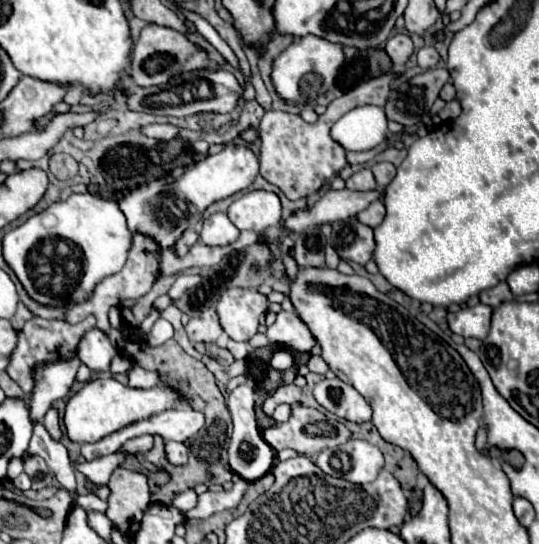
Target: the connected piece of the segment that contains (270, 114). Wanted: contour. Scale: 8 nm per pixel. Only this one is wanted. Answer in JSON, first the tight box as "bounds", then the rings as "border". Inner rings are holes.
{"bounds":[258,74,394,200],"border":[[[384,74],[384,76],[372,78],[372,80],[356,86],[356,90],[352,88],[344,96],[330,102],[328,110],[322,116],[318,116],[318,120],[314,124],[304,122],[298,114],[268,110],[262,116],[260,126],[258,126],[258,134],[262,140],[260,174],[270,184],[278,186],[290,200],[300,200],[300,198],[306,198],[306,196],[312,196],[314,192],[318,192],[324,182],[334,178],[346,166],[346,150],[342,150],[342,146],[338,146],[330,138],[330,126],[340,116],[344,116],[346,112],[350,112],[356,106],[366,106],[366,104],[384,106],[388,92],[390,92],[392,78],[394,78],[394,74]]]}

